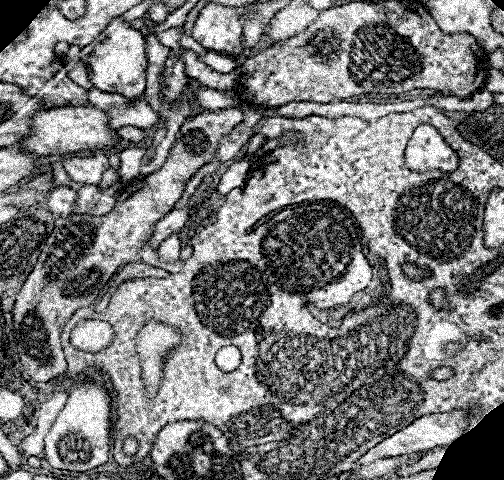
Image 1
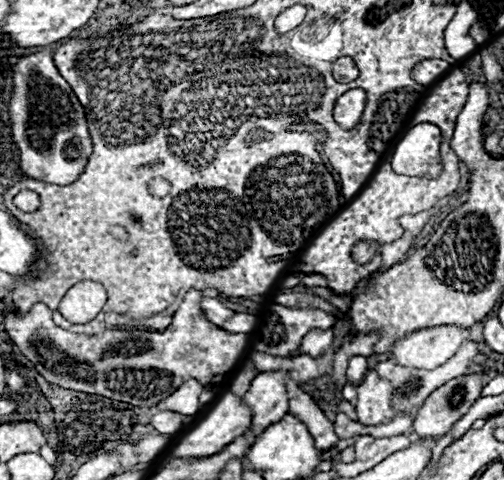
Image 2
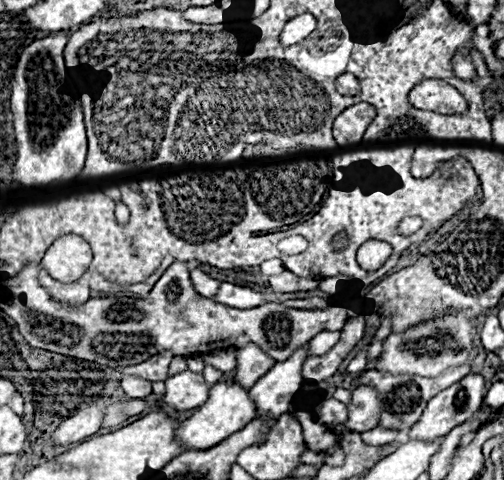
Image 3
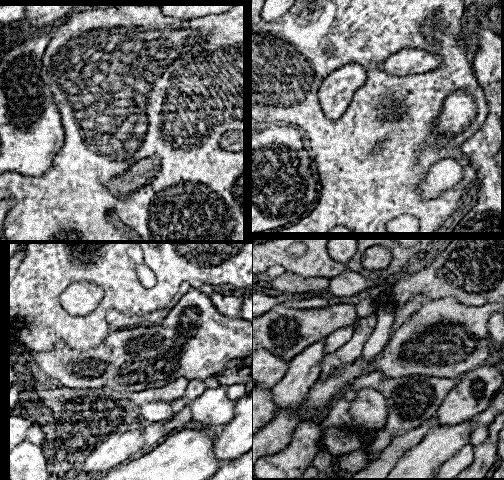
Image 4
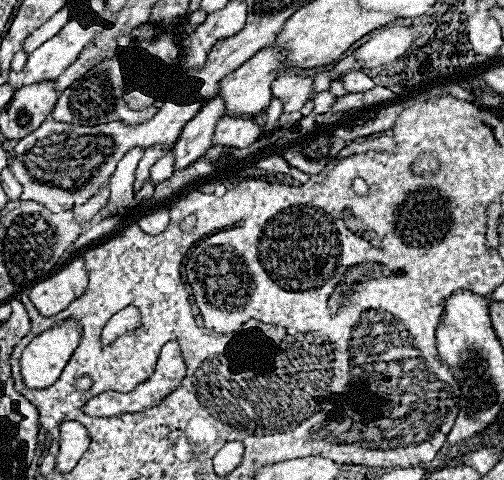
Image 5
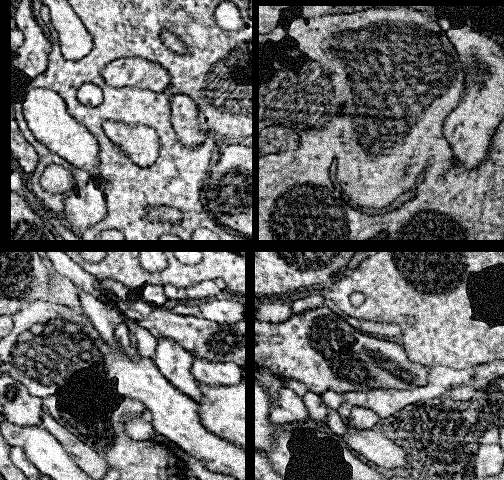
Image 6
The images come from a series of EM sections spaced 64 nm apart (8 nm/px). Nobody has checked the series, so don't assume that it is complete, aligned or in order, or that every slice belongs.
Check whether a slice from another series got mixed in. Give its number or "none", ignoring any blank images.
none

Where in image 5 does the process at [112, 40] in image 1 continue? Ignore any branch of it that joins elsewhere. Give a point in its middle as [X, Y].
[194, 49]

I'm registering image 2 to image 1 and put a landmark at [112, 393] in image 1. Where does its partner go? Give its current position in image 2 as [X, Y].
[54, 248]

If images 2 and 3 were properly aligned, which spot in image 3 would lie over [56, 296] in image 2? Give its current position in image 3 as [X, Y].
[43, 249]

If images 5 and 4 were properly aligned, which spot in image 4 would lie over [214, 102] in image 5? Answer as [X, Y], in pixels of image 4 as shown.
[290, 394]

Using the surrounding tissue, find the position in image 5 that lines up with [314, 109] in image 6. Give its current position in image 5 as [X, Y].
[311, 364]

